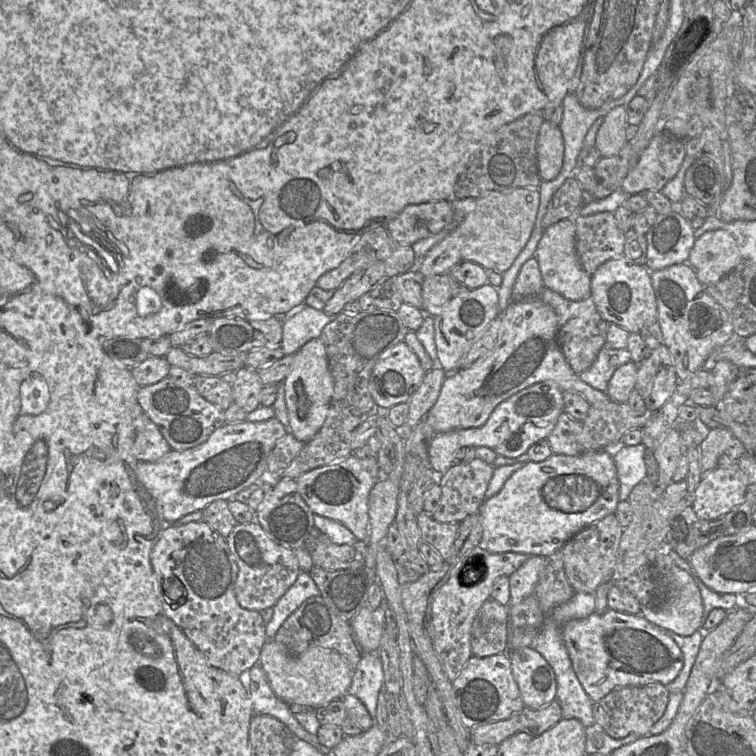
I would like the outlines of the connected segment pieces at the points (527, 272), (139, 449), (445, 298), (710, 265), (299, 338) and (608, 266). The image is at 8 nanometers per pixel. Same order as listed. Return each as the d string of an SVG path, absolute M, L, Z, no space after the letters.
M531 257L522 266L510 295L510 304L537 299L544 287L537 259Z
M138 411L134 426L135 439L131 454L138 461L155 462L171 451L158 427L144 411Z
M436 274L426 277L422 285L421 294L424 318L439 315L452 298L448 285L448 274Z
M711 230L697 237L690 251L687 263L697 274L698 280L706 287L719 282L743 259L734 237L725 230Z
M302 305L293 315L283 321L283 336L278 345L286 355L294 355L303 345L320 338L324 327L336 315L326 314L323 310Z
M625 257L611 259L591 275L591 294L598 312L608 323L615 324L629 333L639 333L644 327L657 321L658 310L651 272Z

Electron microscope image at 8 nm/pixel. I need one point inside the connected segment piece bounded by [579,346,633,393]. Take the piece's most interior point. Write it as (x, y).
(608, 360)

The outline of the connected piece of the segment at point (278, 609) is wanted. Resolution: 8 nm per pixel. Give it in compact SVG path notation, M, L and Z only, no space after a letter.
M300 571L295 583L273 607L273 616L266 624L266 637L275 636L285 620L307 599L319 596L320 591L309 573Z

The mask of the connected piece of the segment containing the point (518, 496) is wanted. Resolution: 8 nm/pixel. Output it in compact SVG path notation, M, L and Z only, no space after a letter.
M606 451L577 456L551 455L542 462L522 464L493 497L484 500L479 514L483 535L479 547L490 553L516 552L546 557L561 551L565 543L582 529L614 514L619 503L619 480L612 454Z

